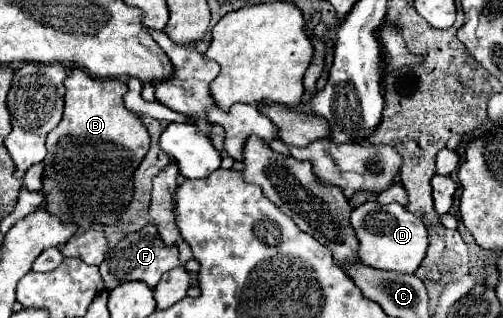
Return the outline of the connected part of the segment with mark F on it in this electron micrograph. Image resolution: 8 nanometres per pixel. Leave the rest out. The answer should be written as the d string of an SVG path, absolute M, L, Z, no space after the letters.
M145 225L141 231L137 233L129 233L125 235L107 255L105 261L99 265L99 273L103 277L105 289L111 291L115 289L119 283L123 281L143 281L145 285L149 285L151 289L159 283L161 275L175 269L179 265L179 253L177 247L167 247L157 231L155 225Z

